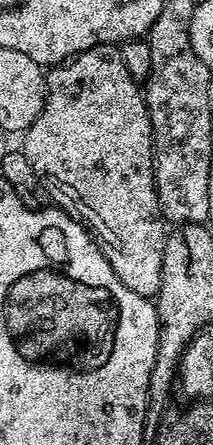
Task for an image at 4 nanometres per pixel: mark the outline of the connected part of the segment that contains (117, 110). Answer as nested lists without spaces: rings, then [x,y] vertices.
[[[115,45],[95,46],[51,67],[46,74],[42,112],[38,112],[34,124],[23,131],[22,138],[26,160],[30,160],[34,172],[38,172],[38,180],[48,189],[49,199],[64,213],[84,223],[99,242],[110,268],[114,268],[118,280],[122,280],[130,292],[155,299],[162,284],[166,223],[160,213],[152,167],[152,125],[141,83],[126,72],[119,49]]]

